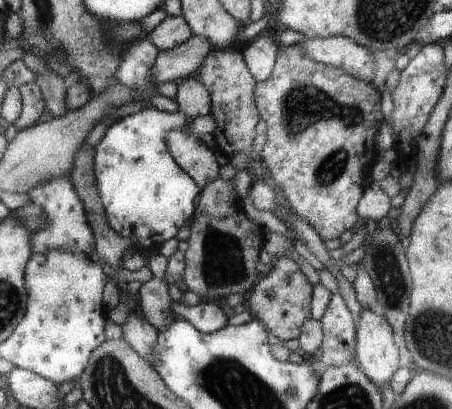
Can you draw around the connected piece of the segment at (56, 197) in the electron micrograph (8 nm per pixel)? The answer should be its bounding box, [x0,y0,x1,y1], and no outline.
[28,175,96,258]

